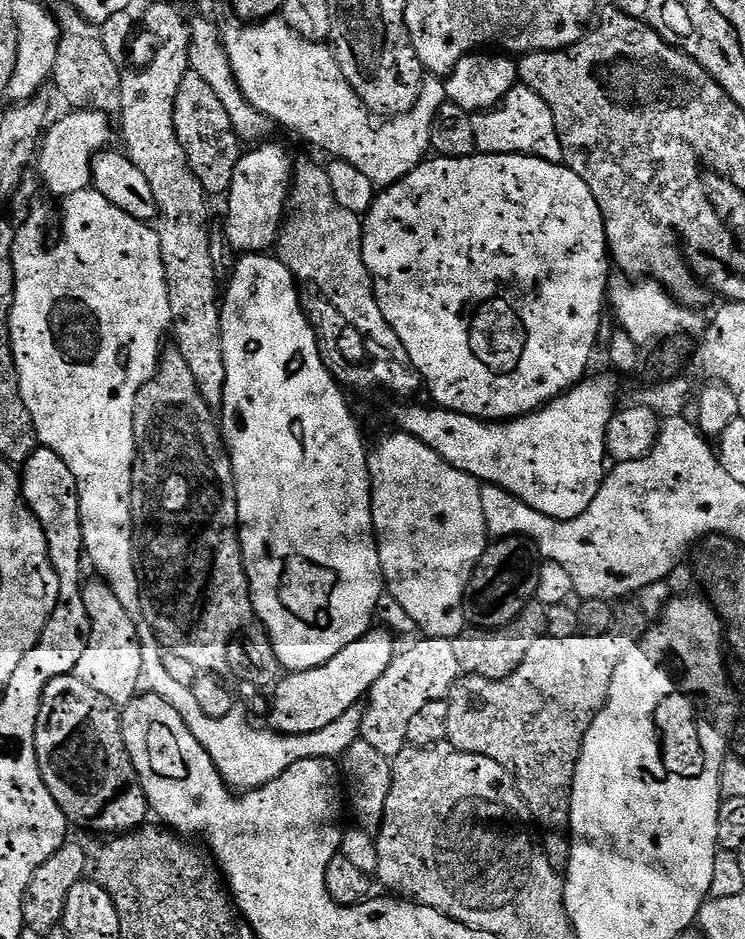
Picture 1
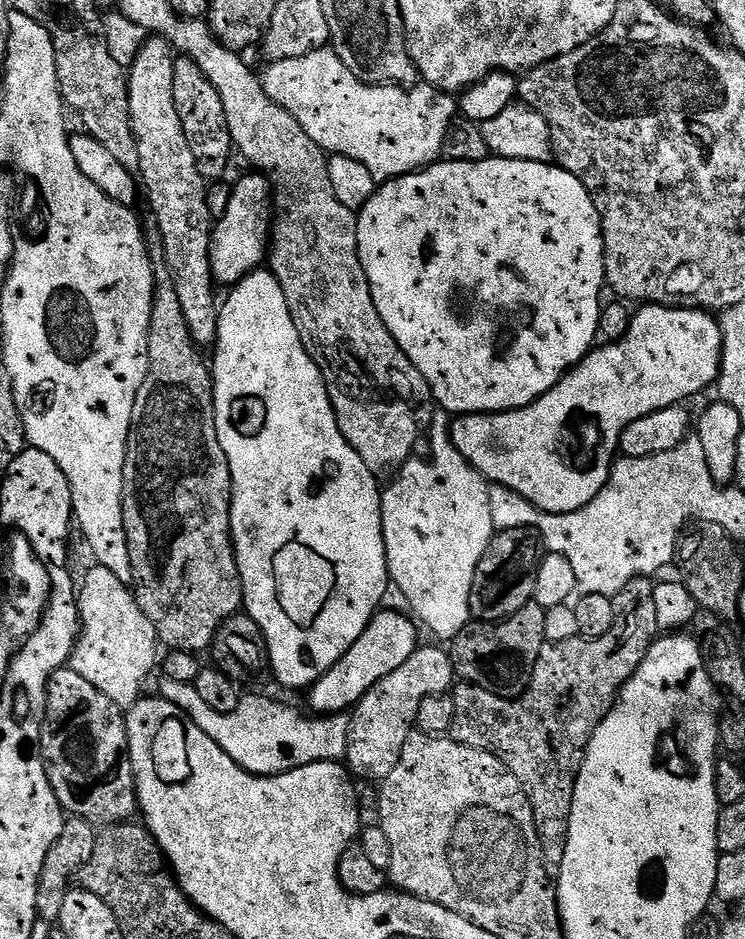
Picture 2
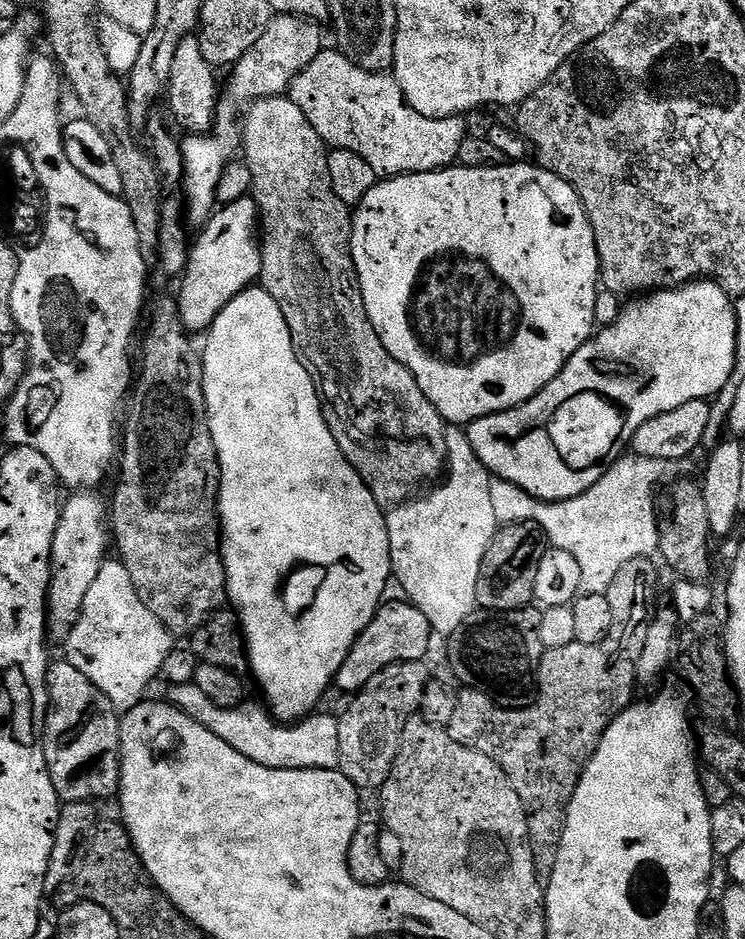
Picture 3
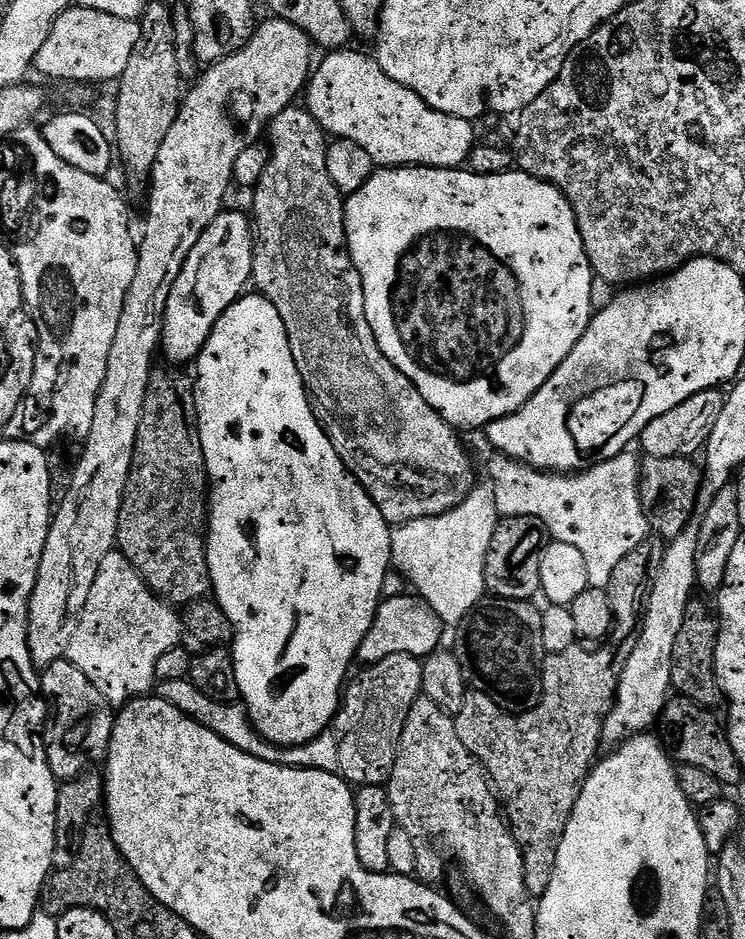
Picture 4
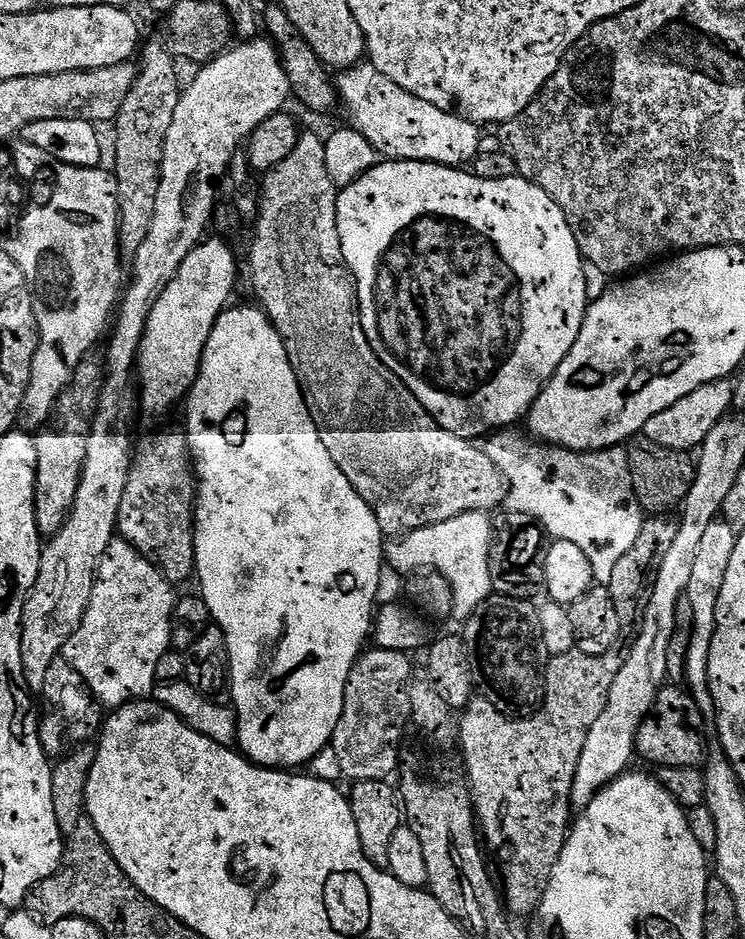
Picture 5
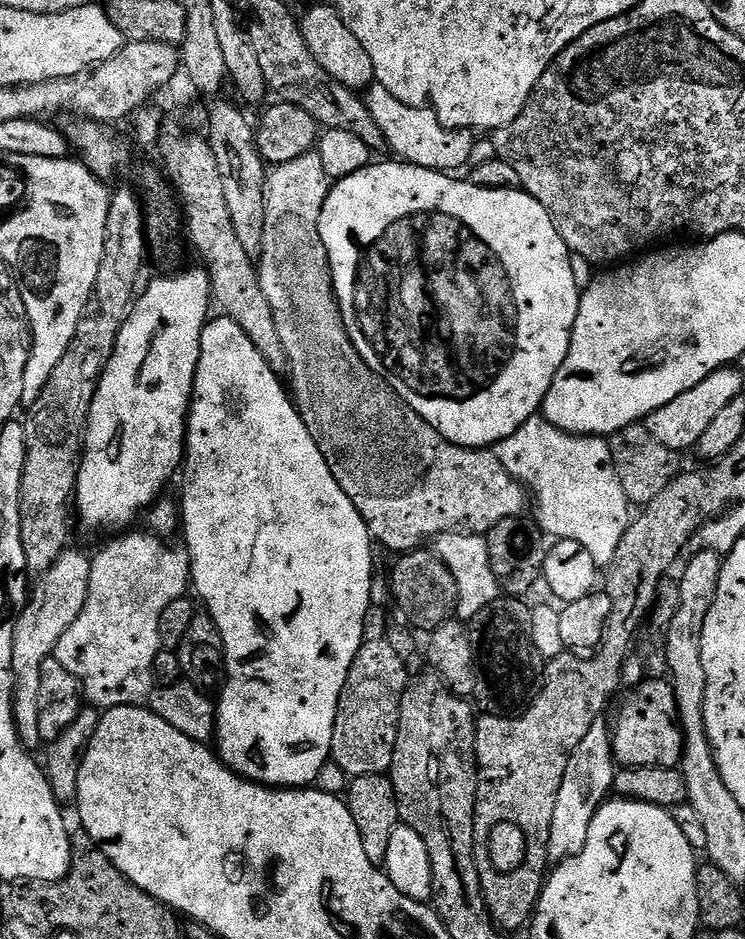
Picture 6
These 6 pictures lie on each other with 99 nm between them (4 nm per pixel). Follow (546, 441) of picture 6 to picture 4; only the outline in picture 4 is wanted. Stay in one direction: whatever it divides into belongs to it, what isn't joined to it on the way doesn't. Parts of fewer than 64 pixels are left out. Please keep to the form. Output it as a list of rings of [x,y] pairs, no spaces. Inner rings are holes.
[[[625,450],[614,458],[601,464],[594,464],[585,472],[575,474],[553,474],[541,472],[539,468],[531,468],[529,464],[519,464],[509,456],[493,455],[488,464],[488,476],[492,497],[496,503],[496,511],[501,517],[529,516],[538,518],[548,527],[549,537],[553,541],[574,546],[582,554],[586,562],[588,587],[607,589],[612,583],[612,576],[621,567],[620,564],[644,539],[650,535],[648,519],[644,517],[640,501],[640,466],[632,450]]]

